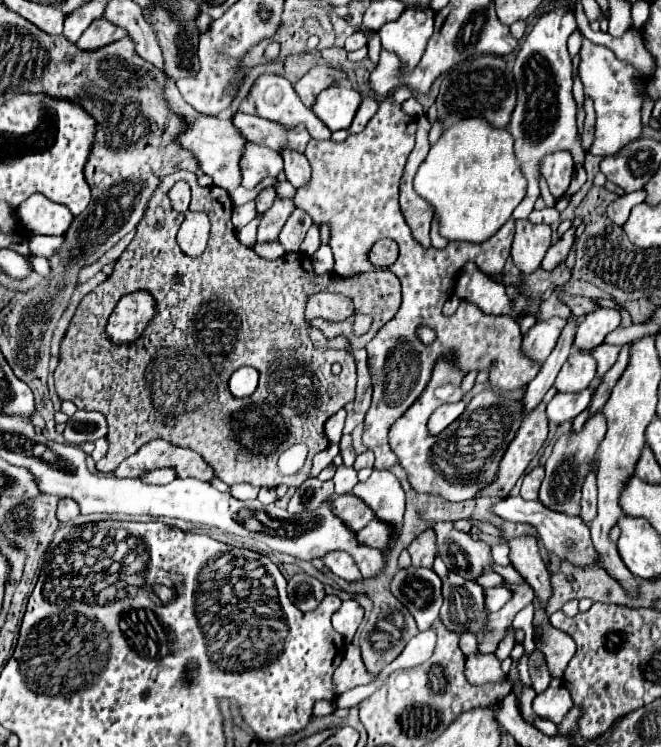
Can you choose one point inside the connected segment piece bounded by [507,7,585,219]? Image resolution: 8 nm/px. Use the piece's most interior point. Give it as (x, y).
(544, 120)

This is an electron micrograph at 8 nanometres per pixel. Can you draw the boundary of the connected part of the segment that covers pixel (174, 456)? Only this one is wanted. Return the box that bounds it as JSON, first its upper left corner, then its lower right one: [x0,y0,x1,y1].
[117,439,215,481]

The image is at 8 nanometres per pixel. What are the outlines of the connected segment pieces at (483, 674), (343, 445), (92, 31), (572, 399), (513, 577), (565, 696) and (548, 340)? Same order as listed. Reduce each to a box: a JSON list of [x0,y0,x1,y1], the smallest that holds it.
[[465,653,506,685],[339,435,357,467],[77,19,125,51],[547,387,593,423],[491,563,525,583],[533,679,573,725],[523,317,567,361]]

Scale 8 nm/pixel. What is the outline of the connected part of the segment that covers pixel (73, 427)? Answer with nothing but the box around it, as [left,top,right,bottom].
[63,411,107,445]

